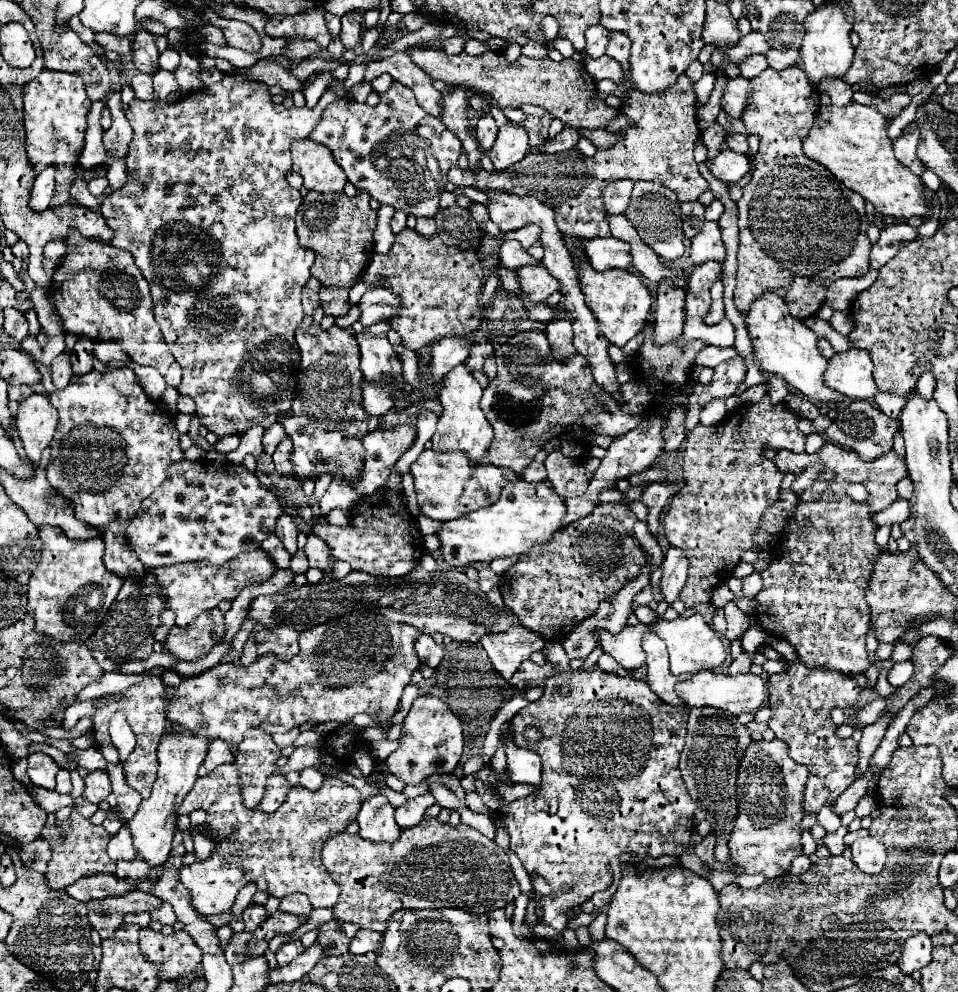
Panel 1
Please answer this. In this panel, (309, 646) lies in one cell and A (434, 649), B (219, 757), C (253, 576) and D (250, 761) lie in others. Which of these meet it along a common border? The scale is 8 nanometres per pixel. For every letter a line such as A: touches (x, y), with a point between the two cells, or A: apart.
A: touches (416, 650)
B: touches (221, 739)
C: apart
D: touches (251, 728)

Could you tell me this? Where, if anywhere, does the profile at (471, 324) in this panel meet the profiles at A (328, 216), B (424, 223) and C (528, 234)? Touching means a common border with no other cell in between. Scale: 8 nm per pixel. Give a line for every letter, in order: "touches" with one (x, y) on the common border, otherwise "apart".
A: touches (367, 266)
B: touches (424, 234)
C: apart

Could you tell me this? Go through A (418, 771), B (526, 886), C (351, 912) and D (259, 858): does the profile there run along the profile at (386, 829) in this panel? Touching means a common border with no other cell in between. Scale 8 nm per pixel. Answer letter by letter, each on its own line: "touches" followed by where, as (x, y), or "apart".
A: apart
B: apart
C: touches (382, 841)
D: touches (358, 811)

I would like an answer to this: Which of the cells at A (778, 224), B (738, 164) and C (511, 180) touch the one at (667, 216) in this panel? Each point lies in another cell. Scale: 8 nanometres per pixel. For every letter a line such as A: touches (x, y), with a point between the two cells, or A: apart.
A: apart
B: apart
C: touches (663, 185)

